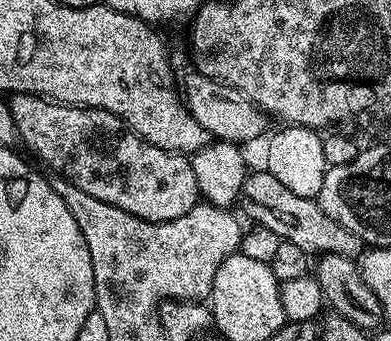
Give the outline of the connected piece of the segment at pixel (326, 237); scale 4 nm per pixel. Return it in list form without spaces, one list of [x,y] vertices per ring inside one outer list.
[[[251,170],[247,174],[241,189],[239,204],[243,211],[241,214],[243,216],[246,214],[251,219],[249,221],[251,224],[264,229],[272,229],[272,233],[276,233],[278,240],[300,245],[300,249],[304,249],[307,253],[317,253],[318,255],[340,253],[349,259],[363,254],[364,244],[360,237],[356,237],[356,233],[344,229],[344,225],[332,221],[332,217],[328,217],[328,213],[324,213],[324,209],[320,209],[317,199],[299,197],[297,193],[292,193],[292,189],[284,189],[283,183],[276,181],[276,177],[272,177],[270,171]]]

